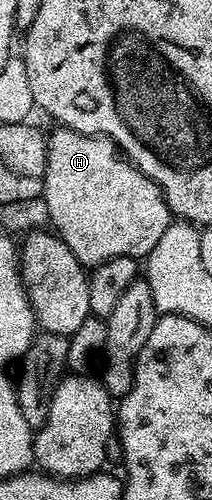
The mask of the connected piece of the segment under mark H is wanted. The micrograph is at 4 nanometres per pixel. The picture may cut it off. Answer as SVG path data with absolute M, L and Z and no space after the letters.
M52 128L47 137L47 158L42 175L42 199L49 207L49 225L85 267L103 265L118 257L146 258L157 247L157 239L165 235L173 214L163 192L157 185L119 151L119 146L107 137L87 137L72 129Z

